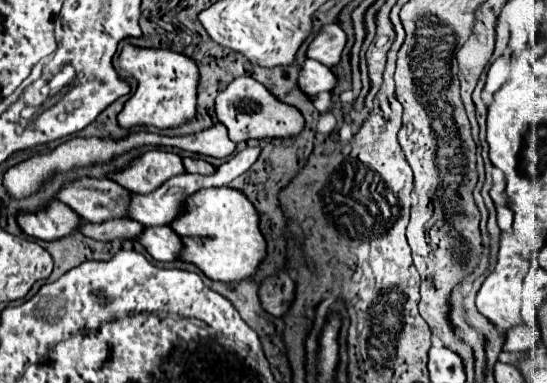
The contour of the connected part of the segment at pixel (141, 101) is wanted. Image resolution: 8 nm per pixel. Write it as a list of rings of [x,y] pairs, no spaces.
[[[126,44],[118,56],[118,66],[128,72],[136,82],[136,92],[126,100],[118,114],[122,128],[154,126],[154,128],[176,128],[196,116],[196,90],[198,90],[198,66],[190,56],[164,48],[138,48]]]

